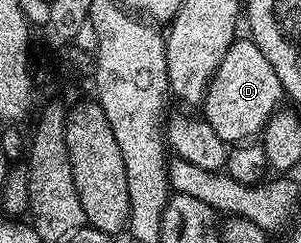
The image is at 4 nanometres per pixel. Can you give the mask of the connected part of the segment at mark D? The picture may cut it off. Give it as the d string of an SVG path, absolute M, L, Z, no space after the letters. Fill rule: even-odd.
M238 37L224 53L216 73L210 79L200 111L206 123L216 129L216 137L228 145L238 145L261 136L266 122L283 106L282 99L282 82L280 77L276 77L276 69L272 69L268 57L260 53L253 39Z

